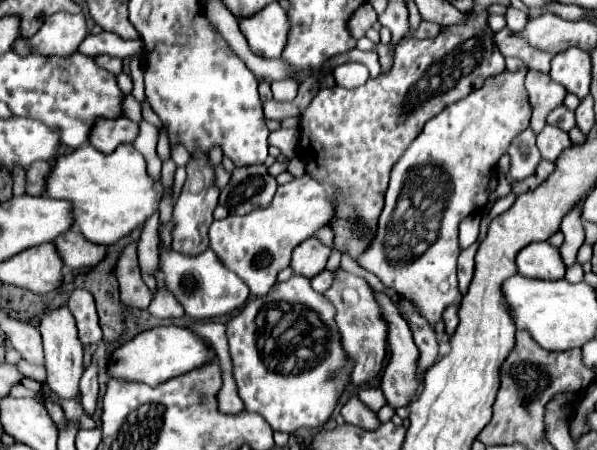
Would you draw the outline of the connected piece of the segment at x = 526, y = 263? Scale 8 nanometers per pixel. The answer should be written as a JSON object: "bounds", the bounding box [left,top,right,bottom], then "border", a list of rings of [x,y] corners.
{"bounds":[516,242,566,280],"border":[[[534,242],[522,248],[516,256],[518,274],[534,280],[560,280],[566,272],[558,250],[548,242]]]}

